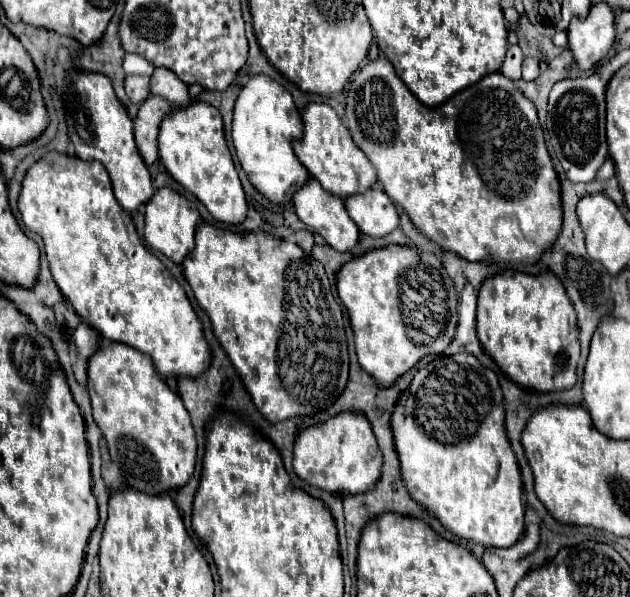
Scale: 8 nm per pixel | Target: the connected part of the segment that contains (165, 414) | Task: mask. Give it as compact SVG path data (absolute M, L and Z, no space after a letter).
M104 342L88 360L88 394L94 420L126 484L146 494L184 486L196 462L196 436L180 396L154 368L150 356L120 342Z

